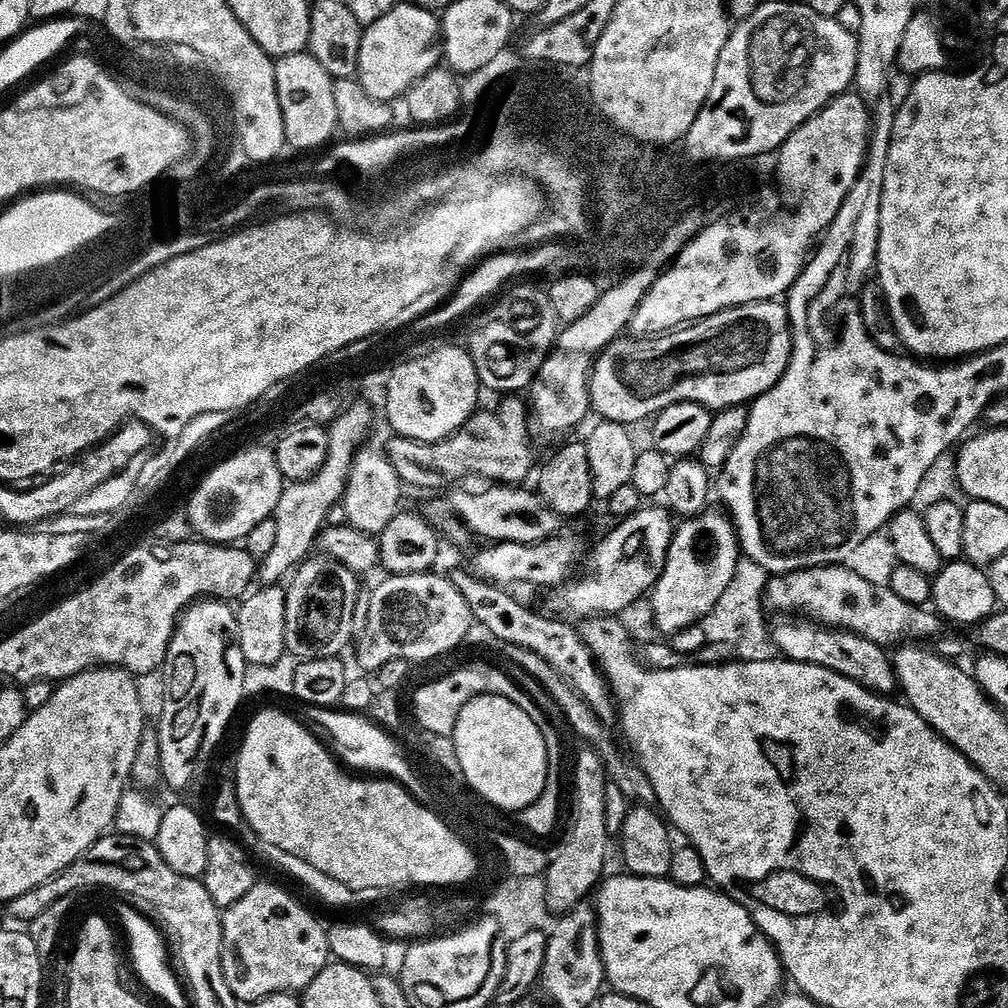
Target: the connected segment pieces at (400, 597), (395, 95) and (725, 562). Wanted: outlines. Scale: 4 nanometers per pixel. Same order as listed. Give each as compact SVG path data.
M435 571L423 572L422 574L406 574L405 576L389 575L372 592L368 600L368 613L363 613L362 628L364 633L359 633L355 641L356 664L364 672L375 674L382 666L397 662L411 662L413 665L420 664L423 660L436 660L447 652L455 653L461 646L456 642L459 640L463 645L465 640L456 636L456 624L460 620L473 620L470 608L466 606L466 598L458 594L458 590L452 585L447 575L436 576Z
M400 2L385 16L378 18L378 22L364 28L364 37L360 43L360 53L358 54L358 79L366 90L366 94L370 94L370 98L391 102L399 100L405 95L400 84L392 84L392 68L396 68L396 76L400 76L400 64L412 64L412 68L416 68L416 64L428 64L428 60L424 60L424 56L428 56L428 52L432 52L432 36L442 36L442 24L432 24L436 15L435 11L419 8L414 2L408 2L408 4Z
M705 510L701 514L685 519L684 524L675 529L672 534L672 545L666 558L666 566L662 570L659 582L650 593L652 600L652 612L656 615L656 624L665 634L671 634L688 628L692 624L699 624L704 615L710 613L715 608L718 598L726 591L726 586L730 585L730 580L734 578L735 567L742 557L740 551L740 537L736 534L736 527L731 519L723 511L712 512Z

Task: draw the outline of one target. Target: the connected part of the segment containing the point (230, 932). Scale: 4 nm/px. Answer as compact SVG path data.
M256 883L242 902L234 902L234 906L223 909L222 915L222 970L226 986L230 986L234 998L241 1005L250 1006L262 998L283 992L303 993L330 963L328 928L320 925L286 889L276 884Z

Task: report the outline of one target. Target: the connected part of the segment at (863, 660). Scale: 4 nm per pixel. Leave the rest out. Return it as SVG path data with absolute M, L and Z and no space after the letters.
M788 618L785 624L774 628L774 637L781 653L787 659L800 664L817 664L834 670L862 686L867 692L891 697L897 691L896 665L893 657L879 644L870 642L853 632L842 632L839 628L825 628L804 618Z

